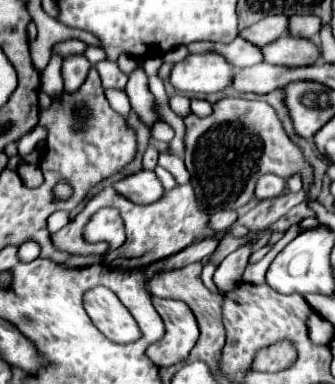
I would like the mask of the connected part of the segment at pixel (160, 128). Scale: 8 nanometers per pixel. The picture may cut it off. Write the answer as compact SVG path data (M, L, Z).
M154 122L152 124L152 138L160 142L170 142L174 138L174 130L166 122Z

